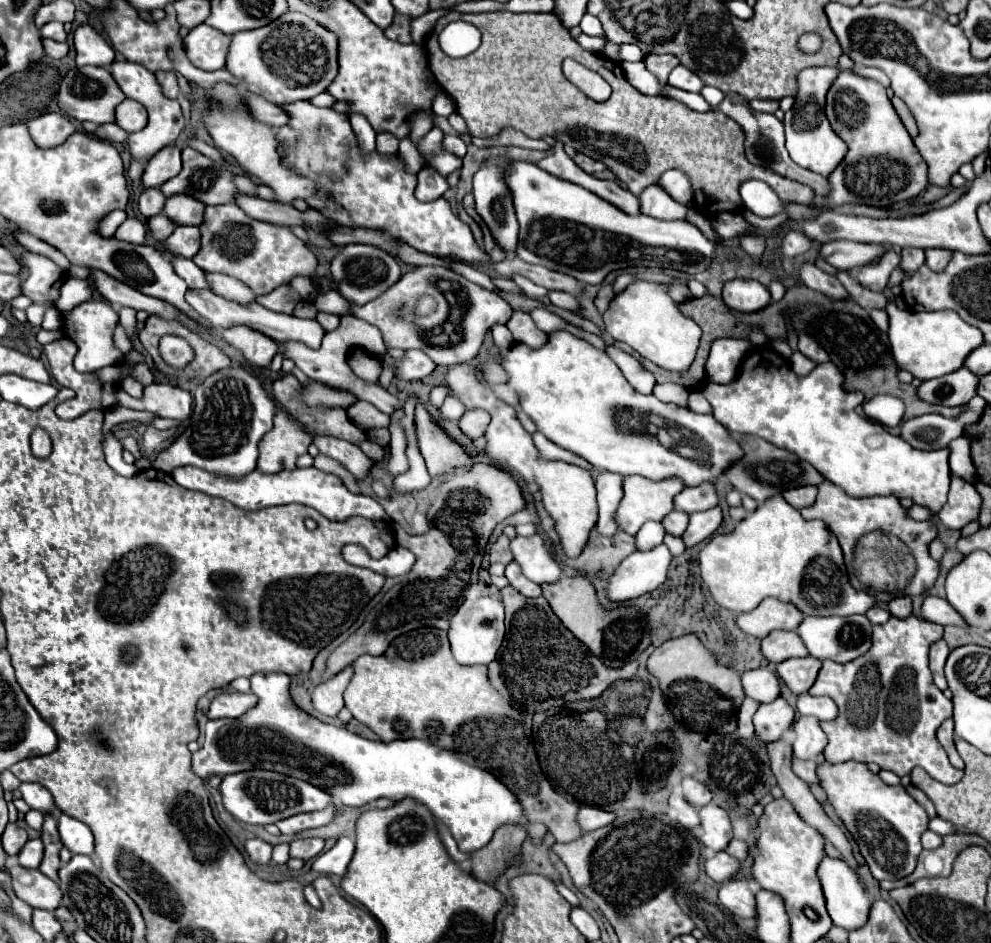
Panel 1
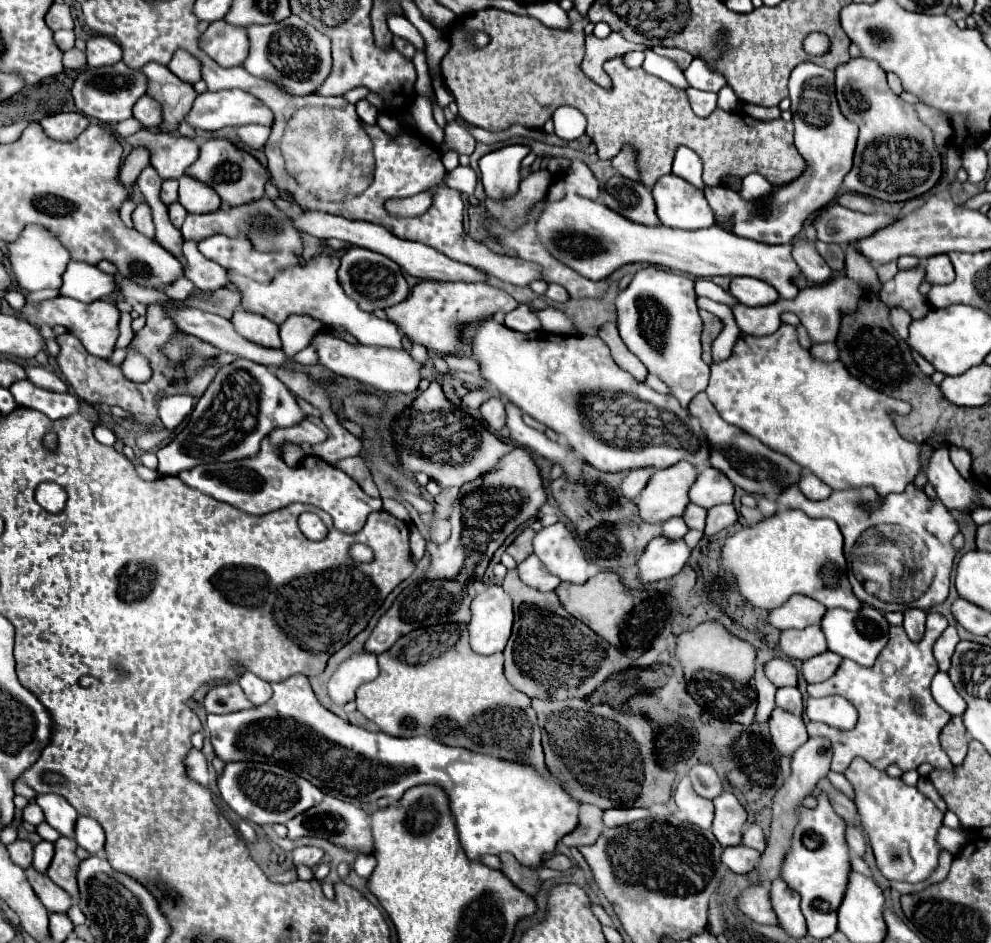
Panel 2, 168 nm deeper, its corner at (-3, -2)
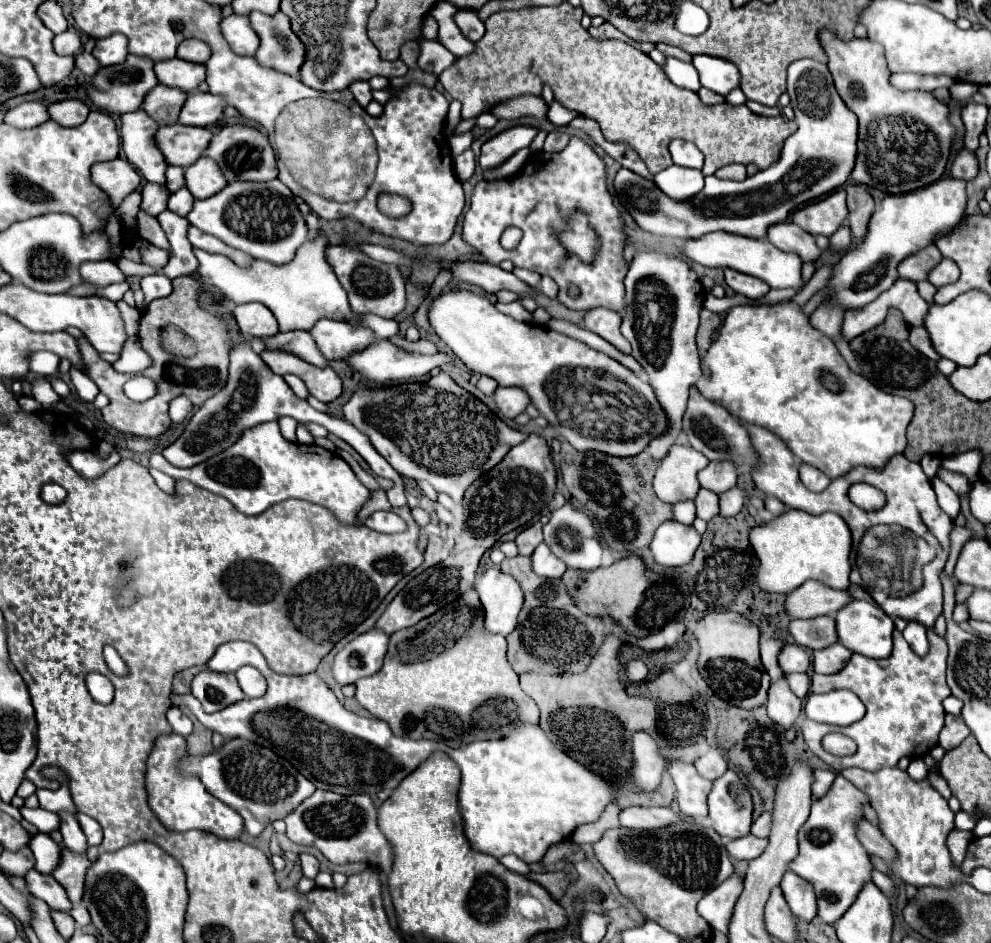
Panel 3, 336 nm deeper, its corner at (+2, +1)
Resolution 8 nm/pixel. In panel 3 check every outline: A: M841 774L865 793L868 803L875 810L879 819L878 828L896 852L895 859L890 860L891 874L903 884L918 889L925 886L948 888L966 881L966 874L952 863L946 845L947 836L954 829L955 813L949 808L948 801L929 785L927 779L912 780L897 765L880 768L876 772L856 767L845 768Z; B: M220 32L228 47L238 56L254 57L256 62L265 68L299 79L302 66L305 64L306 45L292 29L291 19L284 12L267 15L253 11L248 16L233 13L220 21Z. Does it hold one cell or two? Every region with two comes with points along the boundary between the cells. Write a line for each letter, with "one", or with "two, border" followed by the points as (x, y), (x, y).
A: one
B: two, border (248, 16), (250, 26), (258, 38), (258, 45), (254, 56)

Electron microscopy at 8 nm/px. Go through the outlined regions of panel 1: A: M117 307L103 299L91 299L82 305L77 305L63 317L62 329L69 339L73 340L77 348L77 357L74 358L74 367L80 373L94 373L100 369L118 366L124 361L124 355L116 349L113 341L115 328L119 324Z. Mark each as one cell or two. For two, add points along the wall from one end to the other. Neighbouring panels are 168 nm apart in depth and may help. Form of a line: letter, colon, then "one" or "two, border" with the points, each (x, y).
A: one

